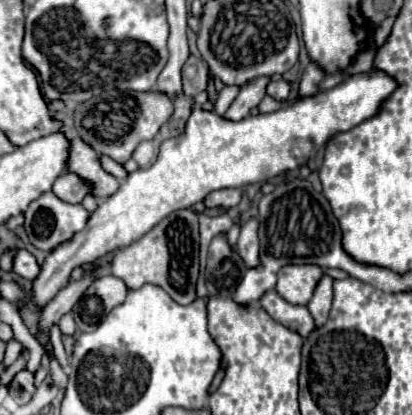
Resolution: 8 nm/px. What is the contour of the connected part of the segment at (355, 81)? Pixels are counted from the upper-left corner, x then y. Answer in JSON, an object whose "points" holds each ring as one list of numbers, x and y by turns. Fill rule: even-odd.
{"points":[[368,71,352,75,334,89,306,97,274,113,250,115,240,121,224,119,212,111,192,107,186,129,160,145,156,163,148,169,130,173,126,183,122,183,114,195,100,201,82,231,50,251,40,265,38,277,32,281,30,303,36,309,44,309,56,297,56,291,70,283,70,275,76,267,96,263,118,249,130,247,166,215,200,203,210,191,264,183,288,169,306,165,306,161,314,157,334,133,348,131,376,115,382,101,390,97,394,89,396,81,390,75]]}

